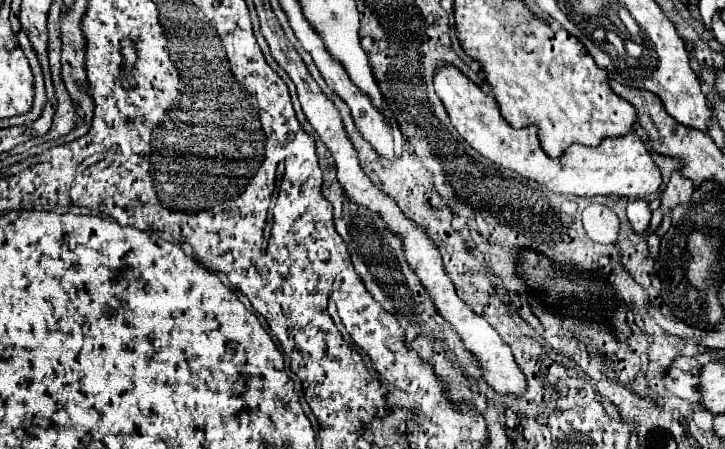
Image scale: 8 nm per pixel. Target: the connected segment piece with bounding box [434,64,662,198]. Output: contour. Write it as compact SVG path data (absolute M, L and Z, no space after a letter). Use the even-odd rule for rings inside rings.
M442 64L434 72L434 88L438 98L442 100L454 128L458 134L484 158L510 168L524 178L532 178L538 184L544 184L552 192L558 194L574 194L574 196L632 196L646 198L656 194L662 178L660 170L654 164L646 144L634 132L620 138L606 138L600 146L588 148L580 144L572 144L562 158L552 160L542 150L537 128L512 128L504 116L500 114L498 102L494 96L482 92L478 84L474 84L468 76L464 76L456 66Z

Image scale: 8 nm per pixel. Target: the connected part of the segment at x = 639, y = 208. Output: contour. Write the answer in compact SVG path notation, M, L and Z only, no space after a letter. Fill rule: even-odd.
M634 200L628 204L628 210L632 210L632 230L634 232L644 232L650 224L650 210L648 210L648 202L644 200Z

